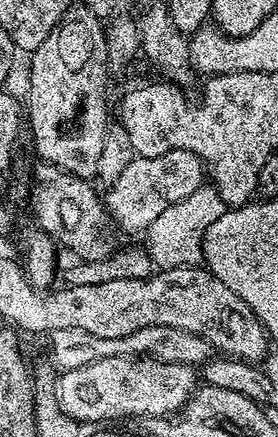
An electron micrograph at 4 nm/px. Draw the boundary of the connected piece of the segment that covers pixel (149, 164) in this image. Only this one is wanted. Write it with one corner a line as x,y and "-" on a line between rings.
175,149
166,151
166,155
133,156
132,161
123,168
122,175
107,186
108,194
105,192
102,200
111,220
119,228
121,225
128,233
143,234
162,211
198,191
205,181
206,166
198,155
190,151

